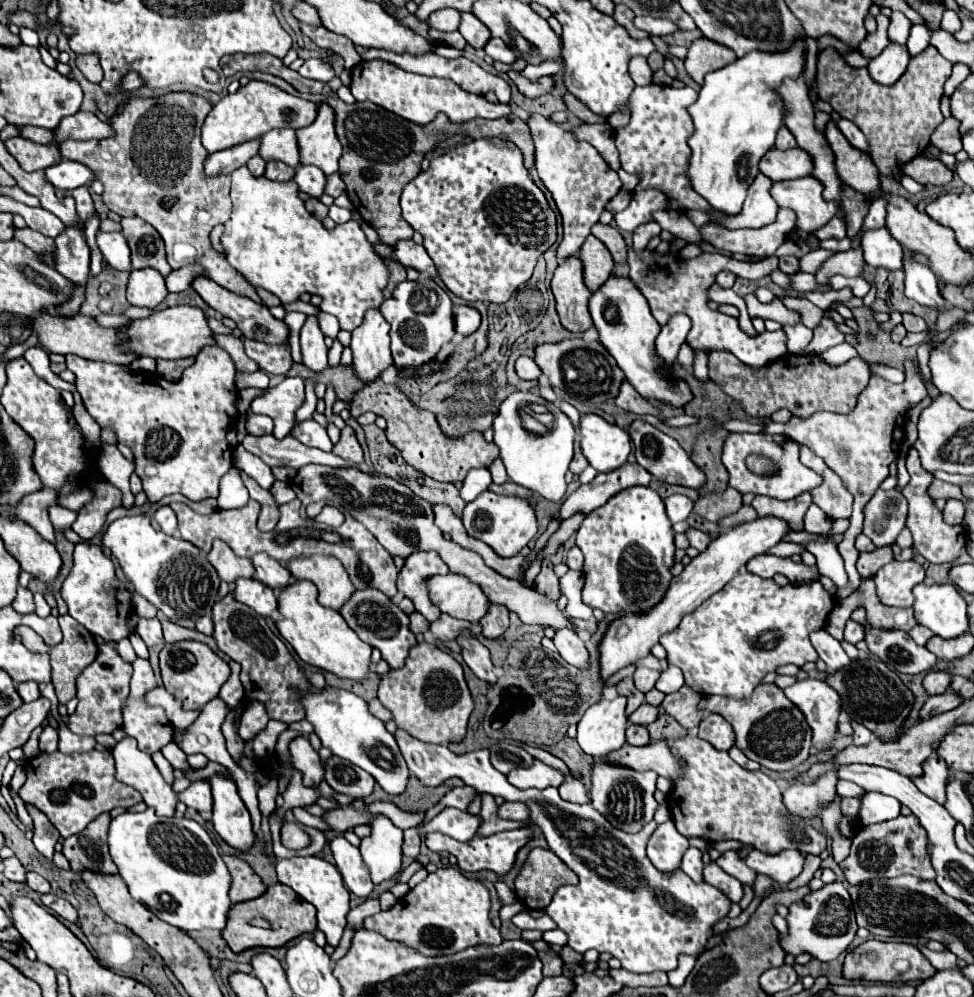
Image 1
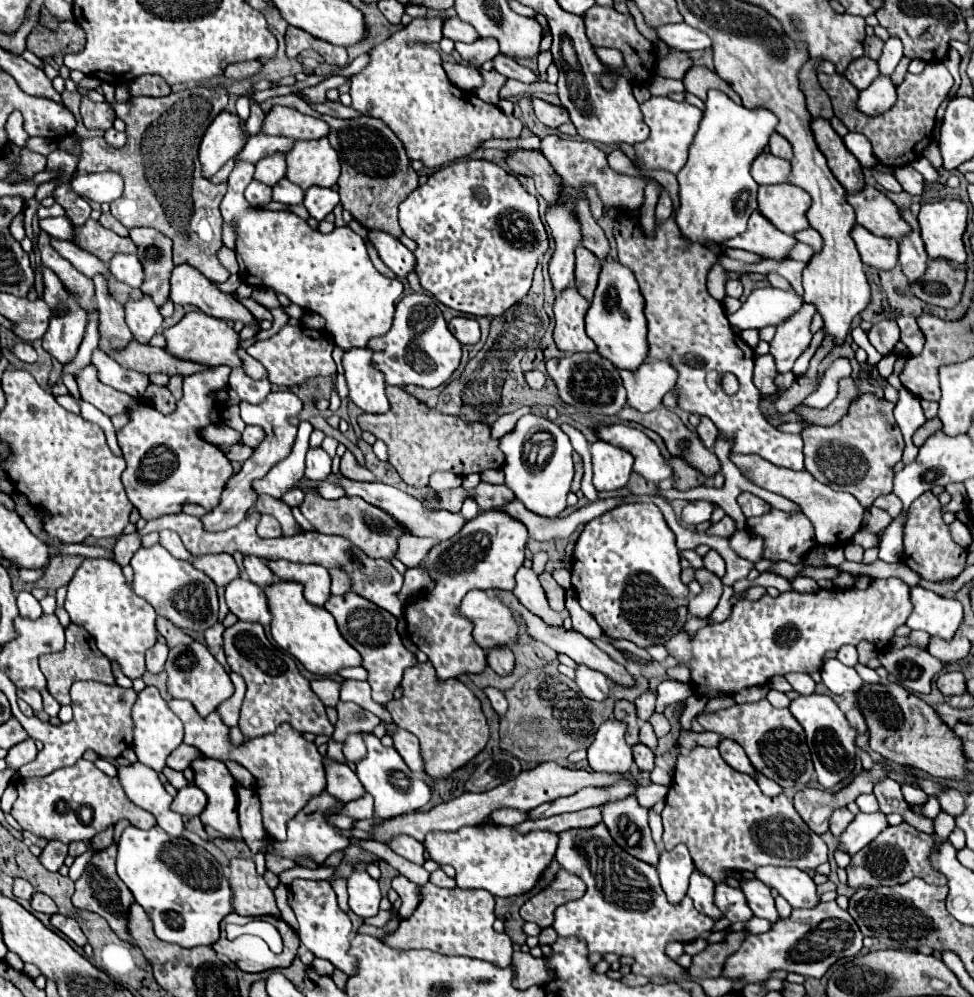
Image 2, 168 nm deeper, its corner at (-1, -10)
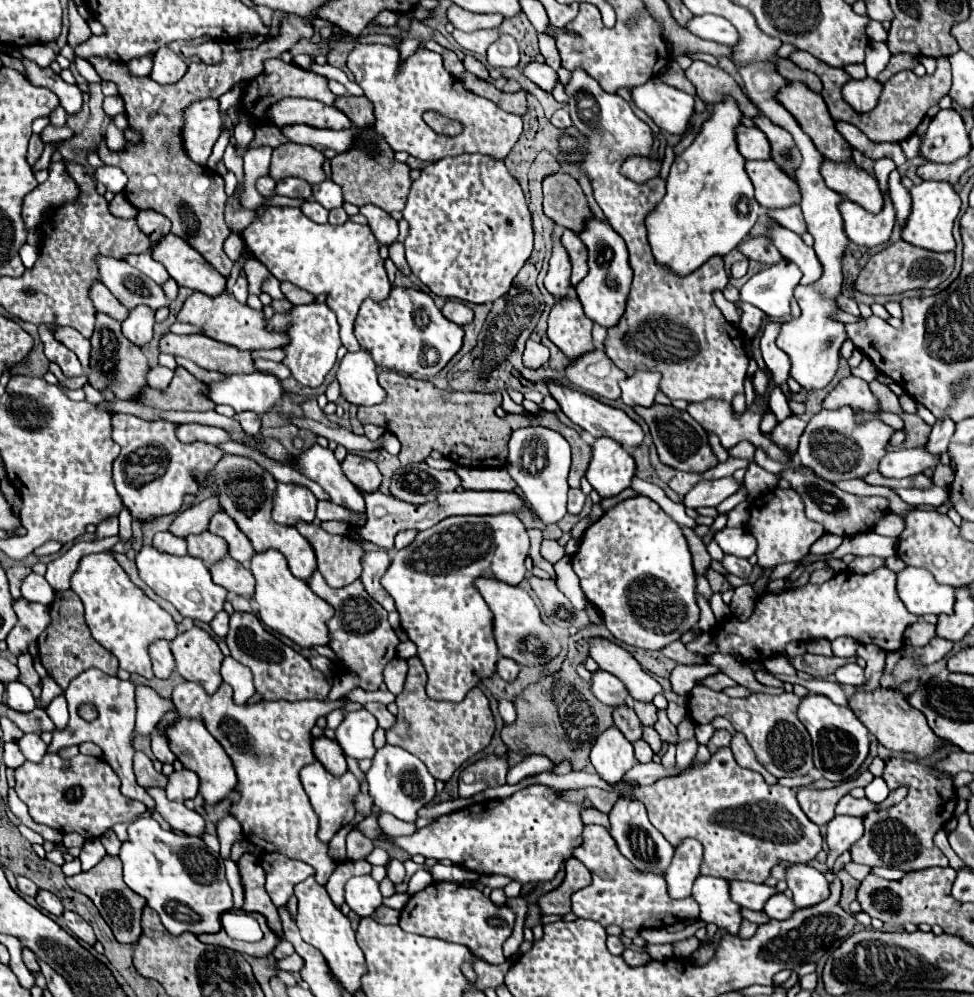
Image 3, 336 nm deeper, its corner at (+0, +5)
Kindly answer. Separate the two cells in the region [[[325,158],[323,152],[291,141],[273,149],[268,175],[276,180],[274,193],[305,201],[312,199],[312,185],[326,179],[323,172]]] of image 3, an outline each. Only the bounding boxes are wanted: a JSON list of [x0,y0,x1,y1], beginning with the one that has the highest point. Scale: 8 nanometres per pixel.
[[268,141,326,184],[275,176,312,201]]

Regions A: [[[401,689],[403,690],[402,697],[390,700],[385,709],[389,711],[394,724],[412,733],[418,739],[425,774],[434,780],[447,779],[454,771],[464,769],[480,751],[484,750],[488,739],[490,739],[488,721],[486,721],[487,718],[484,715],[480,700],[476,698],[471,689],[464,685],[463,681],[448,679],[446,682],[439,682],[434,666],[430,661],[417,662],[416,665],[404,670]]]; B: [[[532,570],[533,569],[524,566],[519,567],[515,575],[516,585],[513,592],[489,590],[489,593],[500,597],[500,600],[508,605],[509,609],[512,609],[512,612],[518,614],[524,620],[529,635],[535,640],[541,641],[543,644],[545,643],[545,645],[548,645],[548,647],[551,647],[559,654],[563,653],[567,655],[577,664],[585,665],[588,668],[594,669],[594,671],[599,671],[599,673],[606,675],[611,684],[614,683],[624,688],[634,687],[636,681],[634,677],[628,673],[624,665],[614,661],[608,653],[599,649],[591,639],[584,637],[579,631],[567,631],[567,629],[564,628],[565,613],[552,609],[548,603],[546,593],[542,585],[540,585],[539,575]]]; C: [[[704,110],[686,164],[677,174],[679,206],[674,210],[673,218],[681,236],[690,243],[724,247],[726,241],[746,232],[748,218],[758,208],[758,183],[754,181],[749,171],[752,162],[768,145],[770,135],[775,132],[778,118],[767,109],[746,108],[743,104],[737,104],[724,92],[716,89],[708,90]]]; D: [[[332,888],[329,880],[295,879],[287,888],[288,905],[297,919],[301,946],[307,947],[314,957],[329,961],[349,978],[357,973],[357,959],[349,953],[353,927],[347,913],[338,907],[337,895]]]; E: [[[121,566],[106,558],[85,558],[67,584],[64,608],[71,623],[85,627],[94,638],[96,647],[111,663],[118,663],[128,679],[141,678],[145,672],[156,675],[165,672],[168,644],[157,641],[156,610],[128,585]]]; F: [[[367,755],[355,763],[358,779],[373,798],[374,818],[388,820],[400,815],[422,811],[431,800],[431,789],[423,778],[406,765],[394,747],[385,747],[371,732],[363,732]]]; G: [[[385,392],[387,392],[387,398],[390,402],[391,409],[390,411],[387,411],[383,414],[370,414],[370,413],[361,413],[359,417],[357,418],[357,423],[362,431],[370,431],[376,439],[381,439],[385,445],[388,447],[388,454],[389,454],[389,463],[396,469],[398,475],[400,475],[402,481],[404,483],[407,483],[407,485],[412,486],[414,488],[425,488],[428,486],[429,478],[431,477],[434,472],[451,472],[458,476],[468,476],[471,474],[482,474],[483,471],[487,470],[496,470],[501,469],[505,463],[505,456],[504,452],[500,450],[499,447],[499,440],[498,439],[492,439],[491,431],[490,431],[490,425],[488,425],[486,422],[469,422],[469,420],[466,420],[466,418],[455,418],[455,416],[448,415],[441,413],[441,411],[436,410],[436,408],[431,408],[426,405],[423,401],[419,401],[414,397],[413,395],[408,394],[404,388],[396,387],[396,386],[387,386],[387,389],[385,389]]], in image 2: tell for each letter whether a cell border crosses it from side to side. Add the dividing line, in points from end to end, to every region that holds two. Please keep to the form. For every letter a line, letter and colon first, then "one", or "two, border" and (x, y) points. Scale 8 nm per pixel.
A: one
B: two, border (513, 592), (517, 600), (530, 612), (552, 626), (563, 628)
C: one
D: one
E: two, border (157, 641), (144, 654), (144, 668), (146, 670)
F: one
G: one

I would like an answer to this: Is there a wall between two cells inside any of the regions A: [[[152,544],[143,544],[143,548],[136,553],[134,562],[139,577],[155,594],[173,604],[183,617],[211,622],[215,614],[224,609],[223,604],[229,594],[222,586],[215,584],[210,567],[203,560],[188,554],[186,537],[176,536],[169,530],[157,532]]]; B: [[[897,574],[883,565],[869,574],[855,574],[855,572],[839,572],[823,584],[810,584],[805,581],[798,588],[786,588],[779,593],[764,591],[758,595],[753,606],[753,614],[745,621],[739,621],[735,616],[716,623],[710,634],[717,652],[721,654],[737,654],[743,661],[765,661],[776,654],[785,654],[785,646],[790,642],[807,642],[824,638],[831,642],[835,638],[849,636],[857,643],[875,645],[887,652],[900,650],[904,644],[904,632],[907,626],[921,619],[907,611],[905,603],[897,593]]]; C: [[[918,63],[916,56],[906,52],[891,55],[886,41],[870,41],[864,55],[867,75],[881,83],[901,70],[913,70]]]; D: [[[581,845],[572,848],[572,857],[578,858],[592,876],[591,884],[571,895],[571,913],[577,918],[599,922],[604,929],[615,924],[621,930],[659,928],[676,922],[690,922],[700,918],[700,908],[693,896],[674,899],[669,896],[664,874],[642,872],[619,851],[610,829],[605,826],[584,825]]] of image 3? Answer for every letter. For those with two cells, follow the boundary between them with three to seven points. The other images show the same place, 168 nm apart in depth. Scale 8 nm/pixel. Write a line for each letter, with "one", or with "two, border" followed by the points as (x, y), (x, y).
A: two, border (153, 545), (161, 551), (175, 555), (187, 553)
B: one
C: two, border (891, 55), (884, 67), (876, 78)
D: one

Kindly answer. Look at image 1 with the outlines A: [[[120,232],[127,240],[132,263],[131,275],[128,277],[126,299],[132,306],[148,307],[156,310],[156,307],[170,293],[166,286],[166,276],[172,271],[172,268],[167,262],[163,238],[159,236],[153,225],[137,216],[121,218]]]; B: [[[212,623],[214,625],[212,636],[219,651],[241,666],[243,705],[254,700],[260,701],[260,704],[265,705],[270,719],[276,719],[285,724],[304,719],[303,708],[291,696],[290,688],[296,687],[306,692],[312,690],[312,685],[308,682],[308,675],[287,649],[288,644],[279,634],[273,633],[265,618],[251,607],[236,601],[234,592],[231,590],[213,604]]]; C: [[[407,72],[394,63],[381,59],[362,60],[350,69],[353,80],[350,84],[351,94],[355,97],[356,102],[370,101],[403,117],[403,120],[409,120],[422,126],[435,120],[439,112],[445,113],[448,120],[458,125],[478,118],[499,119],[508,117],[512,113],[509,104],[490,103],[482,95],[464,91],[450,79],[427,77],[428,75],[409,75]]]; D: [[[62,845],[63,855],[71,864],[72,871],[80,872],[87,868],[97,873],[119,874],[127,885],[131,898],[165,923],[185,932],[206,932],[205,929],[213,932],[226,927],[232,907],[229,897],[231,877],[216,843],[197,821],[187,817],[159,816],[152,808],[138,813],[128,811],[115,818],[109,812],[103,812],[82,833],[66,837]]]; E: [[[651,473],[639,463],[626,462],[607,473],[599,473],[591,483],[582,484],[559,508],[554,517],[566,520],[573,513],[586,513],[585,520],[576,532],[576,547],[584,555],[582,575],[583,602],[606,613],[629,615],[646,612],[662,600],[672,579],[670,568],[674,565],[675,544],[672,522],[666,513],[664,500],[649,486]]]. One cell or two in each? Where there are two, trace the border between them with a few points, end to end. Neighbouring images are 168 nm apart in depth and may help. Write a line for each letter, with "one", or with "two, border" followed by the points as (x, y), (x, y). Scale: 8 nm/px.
A: two, border (131, 269), (143, 267), (156, 268), (165, 276)
B: one
C: one
D: two, border (112, 818), (108, 825), (106, 843), (109, 856), (118, 873)
E: two, border (647, 486), (635, 485), (619, 490), (601, 506), (594, 508), (586, 514)

